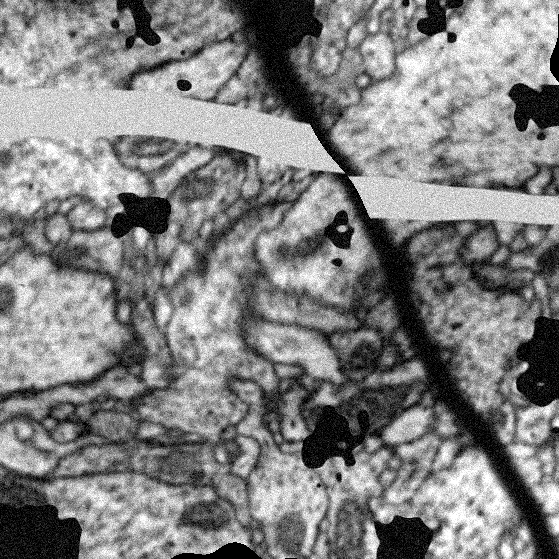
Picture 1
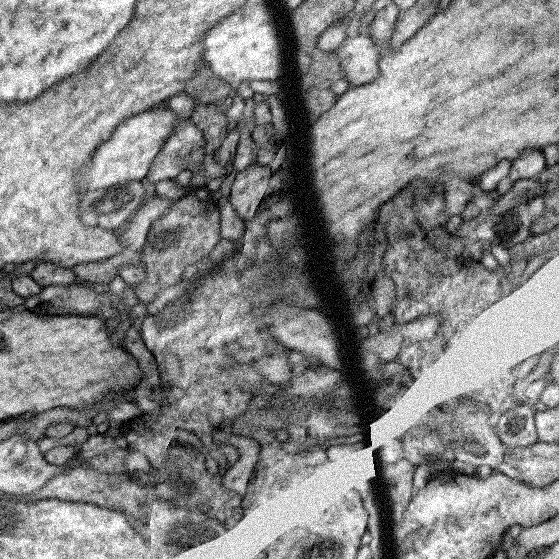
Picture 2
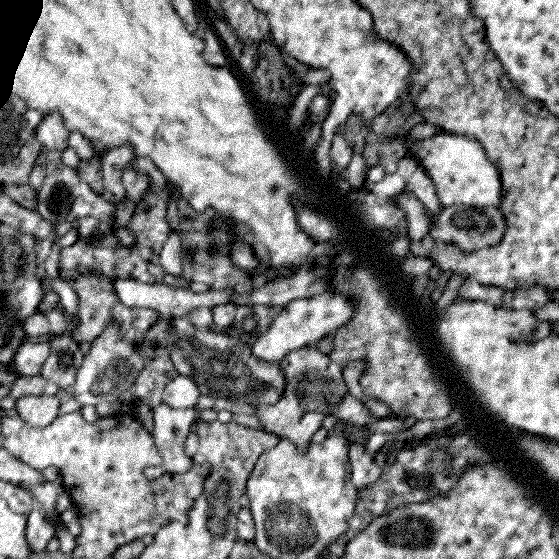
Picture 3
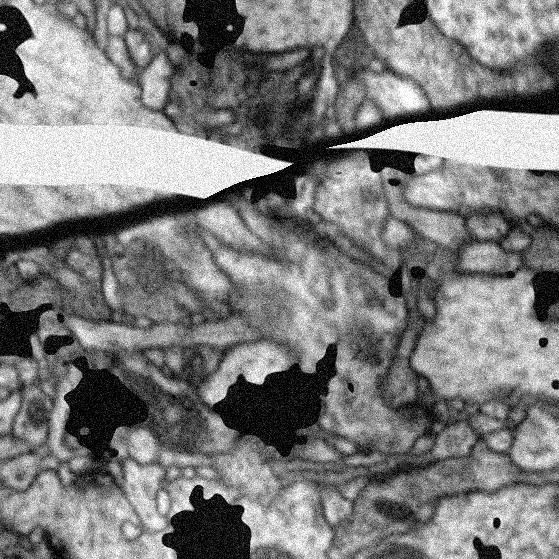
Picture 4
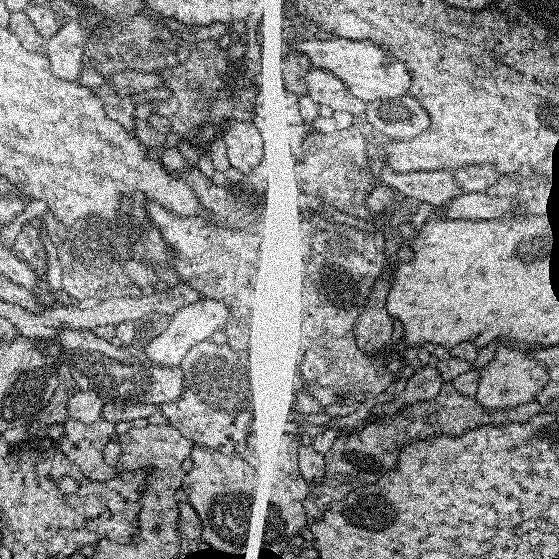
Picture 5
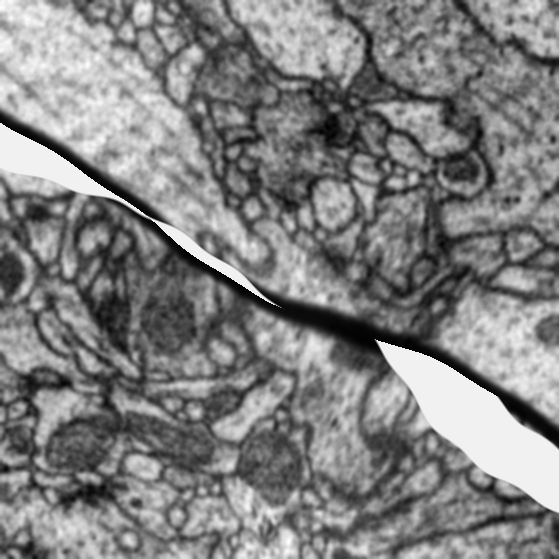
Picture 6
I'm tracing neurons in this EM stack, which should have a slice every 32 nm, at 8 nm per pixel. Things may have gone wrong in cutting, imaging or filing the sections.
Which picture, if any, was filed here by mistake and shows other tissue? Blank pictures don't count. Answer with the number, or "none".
none

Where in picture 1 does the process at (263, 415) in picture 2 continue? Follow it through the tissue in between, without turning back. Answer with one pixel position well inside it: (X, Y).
(274, 423)

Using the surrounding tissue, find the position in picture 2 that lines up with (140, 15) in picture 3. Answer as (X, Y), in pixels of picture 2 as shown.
(454, 44)

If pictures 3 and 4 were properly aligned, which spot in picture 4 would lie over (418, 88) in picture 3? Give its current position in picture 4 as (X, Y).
(364, 21)

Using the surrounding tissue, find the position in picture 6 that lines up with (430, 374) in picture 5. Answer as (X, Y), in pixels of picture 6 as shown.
(438, 464)

